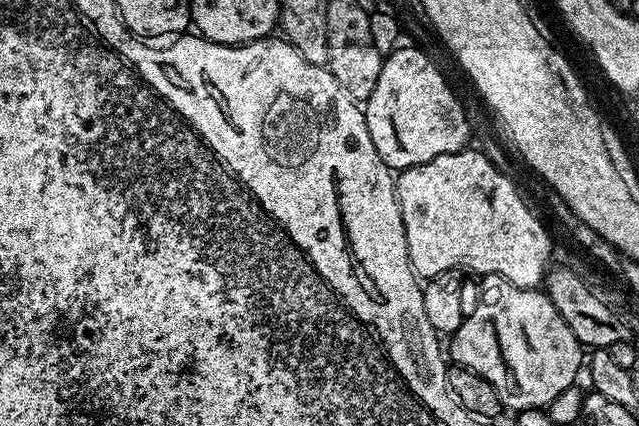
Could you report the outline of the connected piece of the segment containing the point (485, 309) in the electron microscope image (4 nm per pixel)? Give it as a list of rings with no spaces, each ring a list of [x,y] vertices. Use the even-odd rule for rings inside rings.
[[[492,275],[482,276],[480,281],[481,294],[477,297],[477,306],[468,310],[465,321],[451,334],[450,341],[453,342],[447,345],[452,364],[467,367],[475,371],[475,375],[483,375],[483,379],[495,387],[495,395],[499,395],[506,410],[547,407],[559,391],[567,391],[567,387],[578,380],[577,372],[583,369],[582,345],[575,339],[571,327],[567,327],[563,315],[555,311],[548,293],[540,288],[520,289],[507,279]]]

